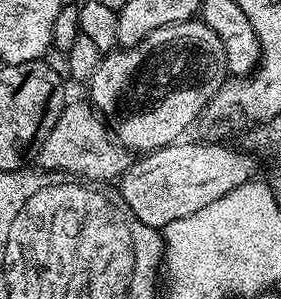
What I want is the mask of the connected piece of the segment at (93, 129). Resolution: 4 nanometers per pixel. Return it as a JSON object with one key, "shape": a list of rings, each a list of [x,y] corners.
{"shape":[[[86,99],[64,103],[61,114],[49,130],[33,160],[42,171],[66,174],[87,182],[115,182],[131,167],[133,156],[115,139],[110,127]]]}

